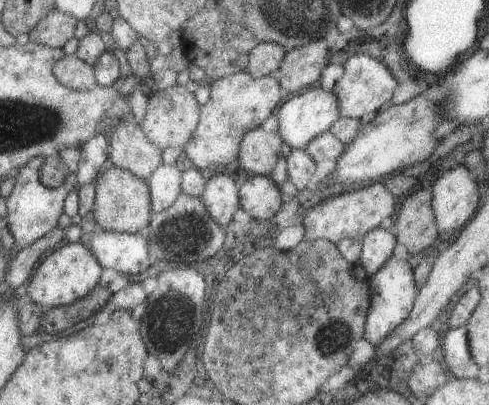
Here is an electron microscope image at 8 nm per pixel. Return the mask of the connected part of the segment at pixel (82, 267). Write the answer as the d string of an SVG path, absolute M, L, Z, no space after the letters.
M81 241L65 243L63 247L46 254L34 268L33 274L26 282L26 292L43 312L49 311L53 307L67 306L86 297L98 287L103 271L103 267L97 262L95 255L87 249L87 245L83 245Z

